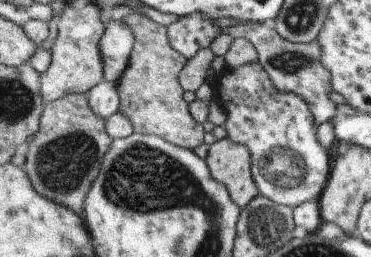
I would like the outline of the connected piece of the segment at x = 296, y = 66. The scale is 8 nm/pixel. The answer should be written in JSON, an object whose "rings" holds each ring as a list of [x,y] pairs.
{"rings":[[[250,21],[232,25],[228,31],[252,43],[252,47],[256,49],[256,63],[260,63],[260,67],[264,69],[264,75],[268,75],[272,89],[278,93],[292,93],[292,95],[300,97],[308,105],[316,127],[330,119],[332,115],[336,115],[337,112],[334,109],[336,105],[328,97],[332,87],[328,85],[326,69],[320,65],[320,57],[318,57],[320,47],[316,45],[316,38],[310,43],[288,43],[286,39],[278,37],[278,33],[272,29],[269,23],[256,24],[250,23]]]}

